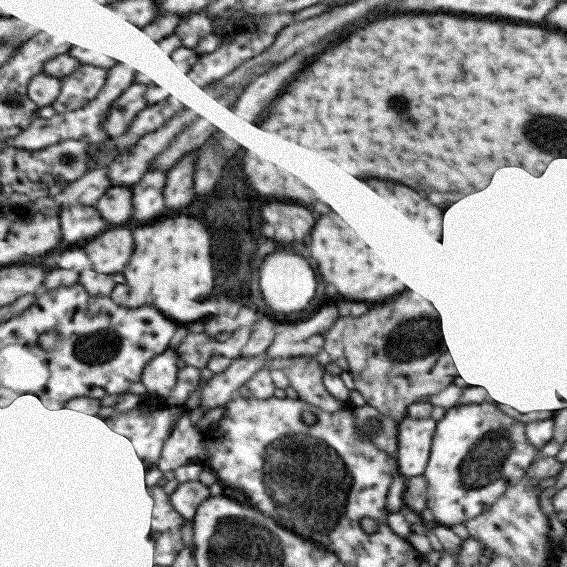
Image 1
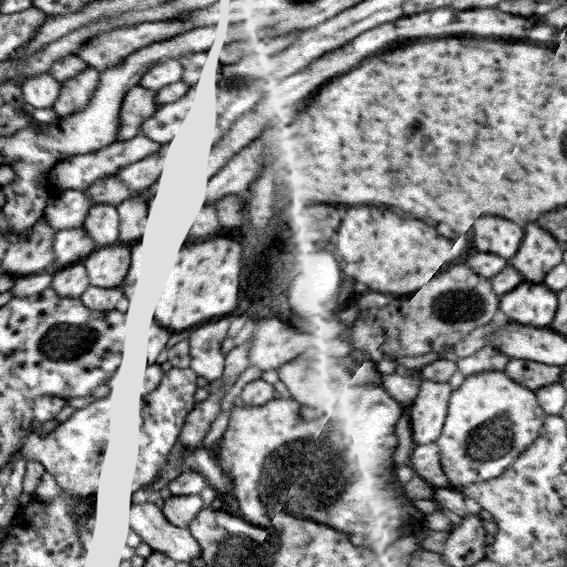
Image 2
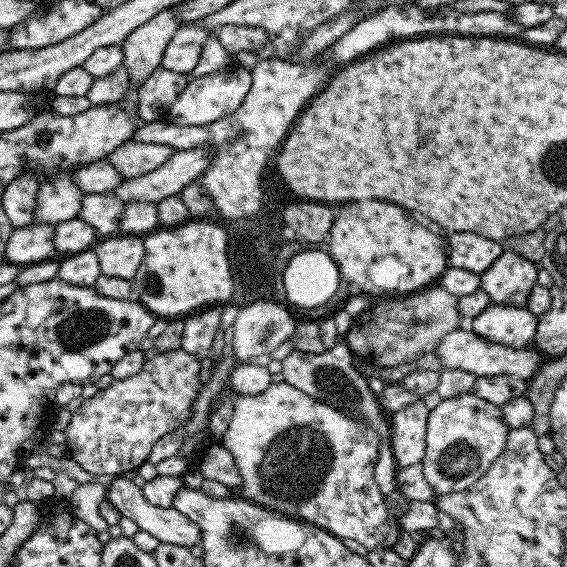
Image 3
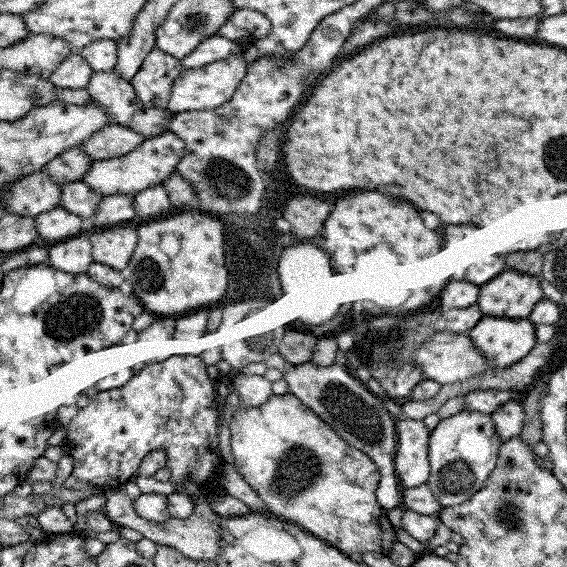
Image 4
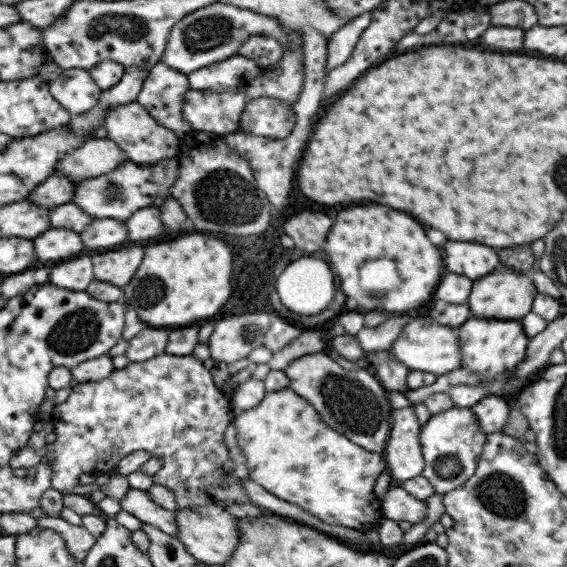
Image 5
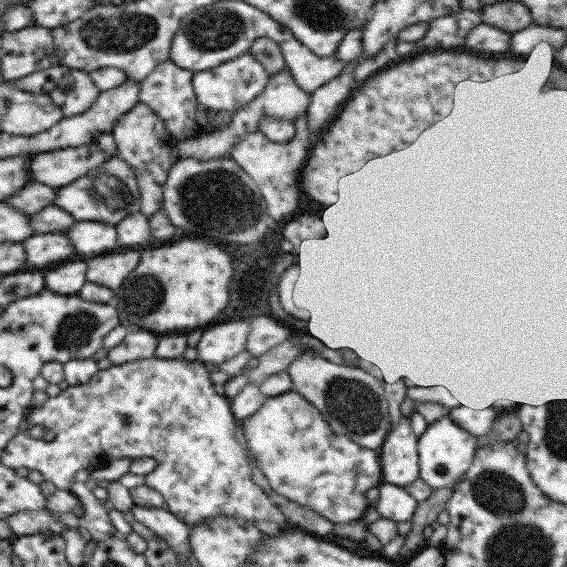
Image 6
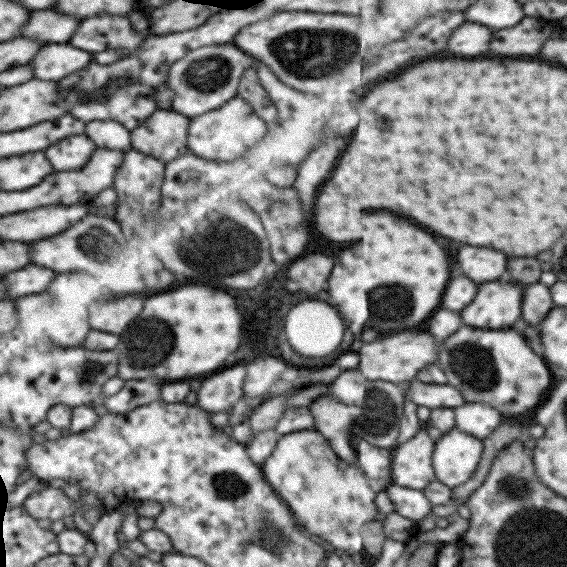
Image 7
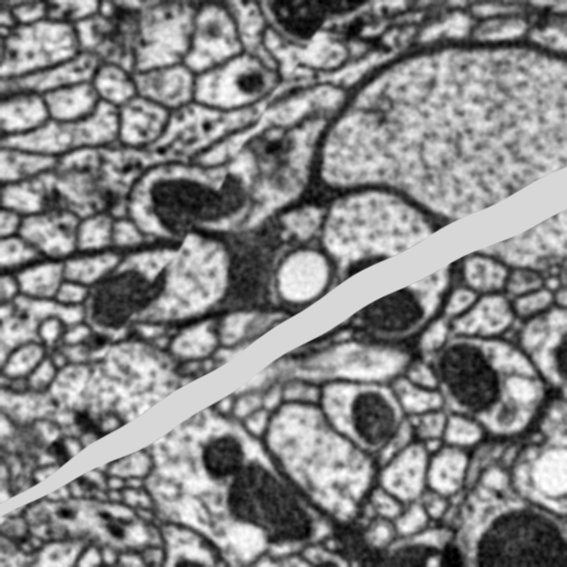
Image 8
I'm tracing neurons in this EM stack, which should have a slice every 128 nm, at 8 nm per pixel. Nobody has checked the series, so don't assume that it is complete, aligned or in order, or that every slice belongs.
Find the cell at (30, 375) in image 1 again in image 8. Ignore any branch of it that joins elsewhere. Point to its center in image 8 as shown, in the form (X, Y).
(2, 329)

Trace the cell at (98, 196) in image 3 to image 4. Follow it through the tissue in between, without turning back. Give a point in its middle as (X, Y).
(75, 196)

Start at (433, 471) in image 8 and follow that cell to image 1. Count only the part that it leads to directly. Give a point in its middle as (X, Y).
(479, 451)

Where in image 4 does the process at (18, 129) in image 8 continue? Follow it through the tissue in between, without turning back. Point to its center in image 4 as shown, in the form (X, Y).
(1, 95)

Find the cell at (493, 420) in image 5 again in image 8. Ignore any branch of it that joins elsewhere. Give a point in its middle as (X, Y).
(458, 431)

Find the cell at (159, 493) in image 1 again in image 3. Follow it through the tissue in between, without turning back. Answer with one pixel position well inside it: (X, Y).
(167, 525)

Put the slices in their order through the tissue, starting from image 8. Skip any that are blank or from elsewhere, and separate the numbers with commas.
8, 7, 6, 5, 4, 3, 2, 1

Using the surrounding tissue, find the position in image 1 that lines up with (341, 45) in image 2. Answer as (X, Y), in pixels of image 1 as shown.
(329, 27)

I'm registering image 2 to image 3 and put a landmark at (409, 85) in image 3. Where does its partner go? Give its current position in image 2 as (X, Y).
(420, 91)

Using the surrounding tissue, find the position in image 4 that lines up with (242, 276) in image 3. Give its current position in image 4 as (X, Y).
(238, 266)

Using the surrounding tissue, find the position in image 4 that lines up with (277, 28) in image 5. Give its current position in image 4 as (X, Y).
(271, 11)

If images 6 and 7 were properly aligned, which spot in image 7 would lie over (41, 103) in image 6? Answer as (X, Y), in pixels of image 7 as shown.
(32, 158)

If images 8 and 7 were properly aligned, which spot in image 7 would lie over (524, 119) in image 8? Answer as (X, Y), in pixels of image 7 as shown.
(527, 137)

